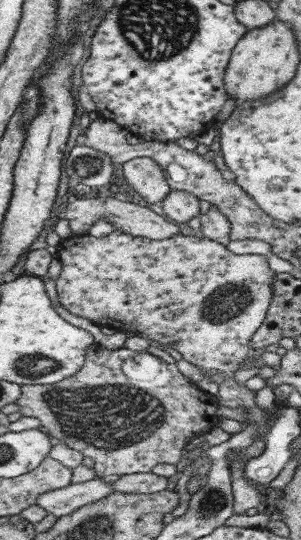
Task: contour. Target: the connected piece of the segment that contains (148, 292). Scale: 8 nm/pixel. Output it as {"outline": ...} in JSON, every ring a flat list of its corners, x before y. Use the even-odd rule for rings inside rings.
{"outline":[[114,230,110,232,109,235,100,238,94,238,86,234,83,236,68,236,66,239,61,239,60,243,57,245,55,257,58,258,60,264,62,265,59,278,55,281,55,290,59,297,60,306,62,306,66,312,87,319,99,327,106,326,110,327,110,329,114,329,114,331,134,333,136,335,146,337,146,339,157,341,159,344,166,344,172,347,172,349,178,351,178,353,180,353,183,359,188,361,188,363,192,363,192,365,203,369,203,371,207,371,208,374,210,371,217,371,219,374,226,374,226,376,208,377,210,382,214,382,216,383,216,386,218,386,218,391,214,395,218,405,232,409,243,407,243,409,245,409,245,413,247,413,247,418,240,421,242,428,248,425,248,423,255,425,254,441,252,441,248,447,236,450,236,452,238,452,241,459,251,459,251,457,253,458,261,453,266,446,266,435,269,430,269,425,271,425,271,423,281,414,283,408,282,404,284,404,284,401,276,400,275,405,277,405,277,407,275,406,269,412,260,410,260,407,257,407,254,402,255,393,250,391,250,389,247,389,244,385,238,385,236,381,233,381,231,374,239,369,240,363,242,363,244,359,249,357,252,350,249,346,250,338,260,327,260,324,263,323,268,305,270,305,270,299,272,299,270,283,274,281,274,275,276,274,272,273,272,271,268,268,266,257,258,255,234,255,234,253,230,253,224,245,204,237,190,237,190,235,186,235,186,237,184,237,184,235,180,234,172,235,172,237,168,237,168,239,150,240,147,238,130,236,117,230]]}

